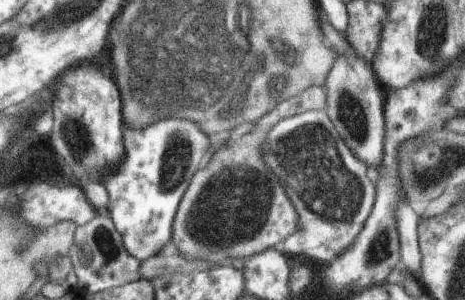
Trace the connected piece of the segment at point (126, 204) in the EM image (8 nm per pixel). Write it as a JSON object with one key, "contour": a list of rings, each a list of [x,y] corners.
{"contour":[[[178,117],[160,119],[143,130],[126,126],[125,141],[126,160],[105,179],[104,183],[109,194],[108,211],[122,234],[129,254],[144,264],[153,264],[160,260],[158,253],[162,253],[173,242],[174,223],[179,205],[193,177],[202,169],[209,157],[212,141],[201,125],[191,119],[178,119]]]}

